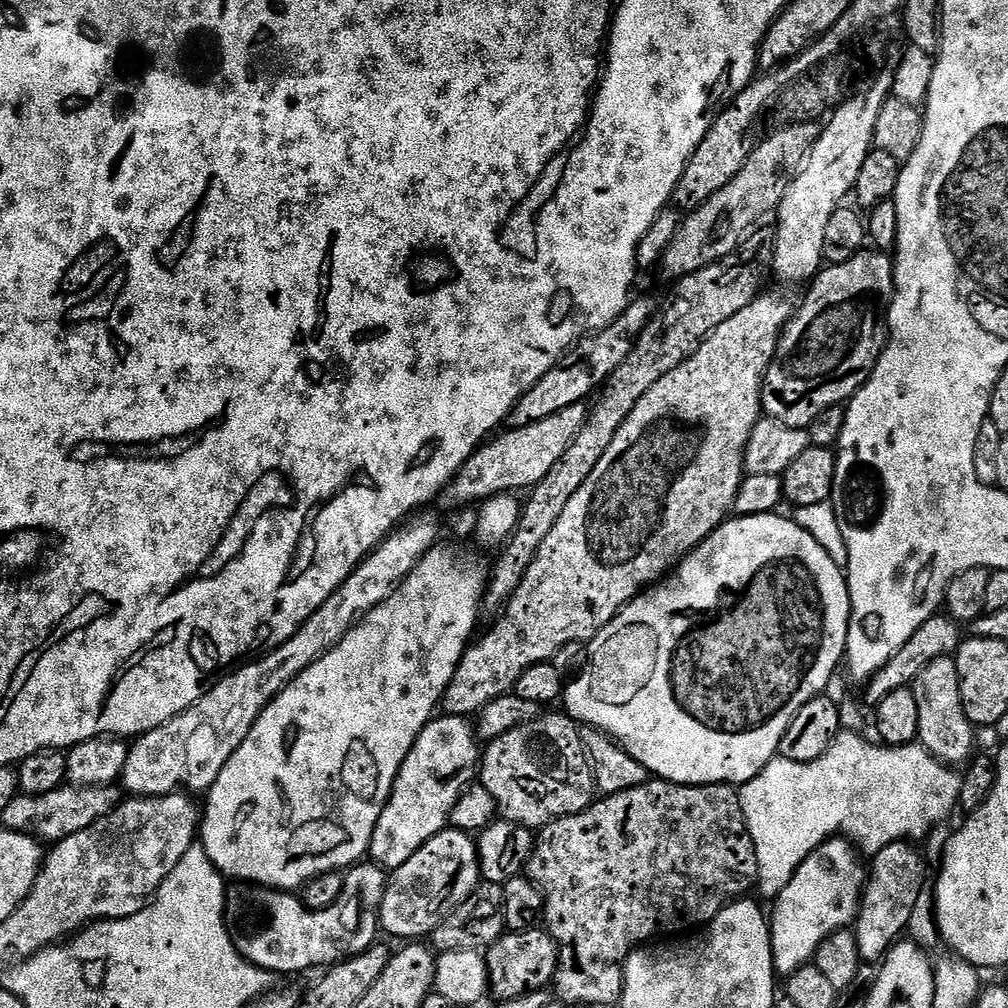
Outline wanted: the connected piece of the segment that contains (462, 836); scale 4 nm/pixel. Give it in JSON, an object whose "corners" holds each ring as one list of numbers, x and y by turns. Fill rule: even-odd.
{"corners":[[451,826,430,838,410,858,410,862,402,862,402,866,391,869,388,884,384,888,384,897,380,903,379,927,384,928,392,936,401,936,401,941,412,942,417,938,431,937,432,931,482,882,480,875,480,856,476,853,476,840,467,832,460,832]]}

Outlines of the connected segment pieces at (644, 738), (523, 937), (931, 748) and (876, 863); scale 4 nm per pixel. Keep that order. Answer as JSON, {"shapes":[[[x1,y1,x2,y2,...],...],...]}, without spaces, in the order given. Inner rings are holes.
{"shapes":[[[777,515,773,518,767,516,736,516,729,518,715,528,712,533,706,537,704,541,697,546,694,551,688,553,679,564,676,565,674,571,667,578,659,581,655,586,649,587,647,591,636,597,631,604,615,616,613,620,606,625,601,632,587,641,588,662,580,669,575,678,567,681,562,697,563,707,566,709,567,715,581,725,598,728,601,732,607,732,616,743,621,744,634,758,638,758,638,762,642,762,642,766,646,766,646,770,653,776,662,780,668,780,672,784,730,784,733,786,742,786,747,780,753,780,754,777,770,763,771,760,779,753,780,743,782,742,782,734,786,734,786,726,790,726,790,722,794,718,794,714,798,714,798,710,802,710,802,706,806,706,808,700,812,700,815,696,827,693,828,683,832,680,832,675,836,672,836,667,841,667,842,661,846,656,848,647,848,623,850,622,850,614,852,613,852,603,850,602,850,594,848,593,848,582,845,573,842,571,841,565,834,562,834,558,830,558,830,554,826,554,826,550,822,550,822,546,818,546,818,542,814,542,814,538,806,530,802,530,802,526,798,526,795,519]],[[537,926,525,932,508,932,486,950,488,961,488,986,491,995,497,1001,513,1000,516,996,525,996,531,992,547,989,553,983,556,966,560,963,560,950,552,941,552,935,543,927]],[[939,656,918,673,910,685,918,702,918,740,924,749,949,766,960,766,973,755,974,726,962,710,962,690,958,690,958,666,952,656]],[[907,840,882,846,882,850,878,850,878,854,871,857,866,868,864,890,860,894,860,909,856,911,854,921,861,961,883,961,892,949,892,945,907,933,908,924,912,921,914,914,914,906,917,906,918,896,926,887,924,864,926,865,926,860,921,849]]]}

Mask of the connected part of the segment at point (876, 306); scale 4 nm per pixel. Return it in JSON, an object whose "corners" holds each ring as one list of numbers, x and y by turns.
{"corners":[[861,250,857,256,850,258,850,262,842,262,841,264,828,264,821,267,811,281,808,293,804,296,804,305,797,307,792,313,791,320,784,326,783,332,780,334,780,341,776,347,776,353,764,375,764,389,760,392,760,402,763,411,769,416,773,416,778,422,782,422,786,426,794,426,795,428,808,429,814,422,814,418,818,418,818,414,822,414,822,410,826,410,835,404,844,404,851,400,852,396,863,386,870,378,870,374,874,370,874,366,878,362,878,358,884,352,884,345,888,342,888,306,892,303,892,294,894,291,894,260,891,255,885,254,879,250]]}

